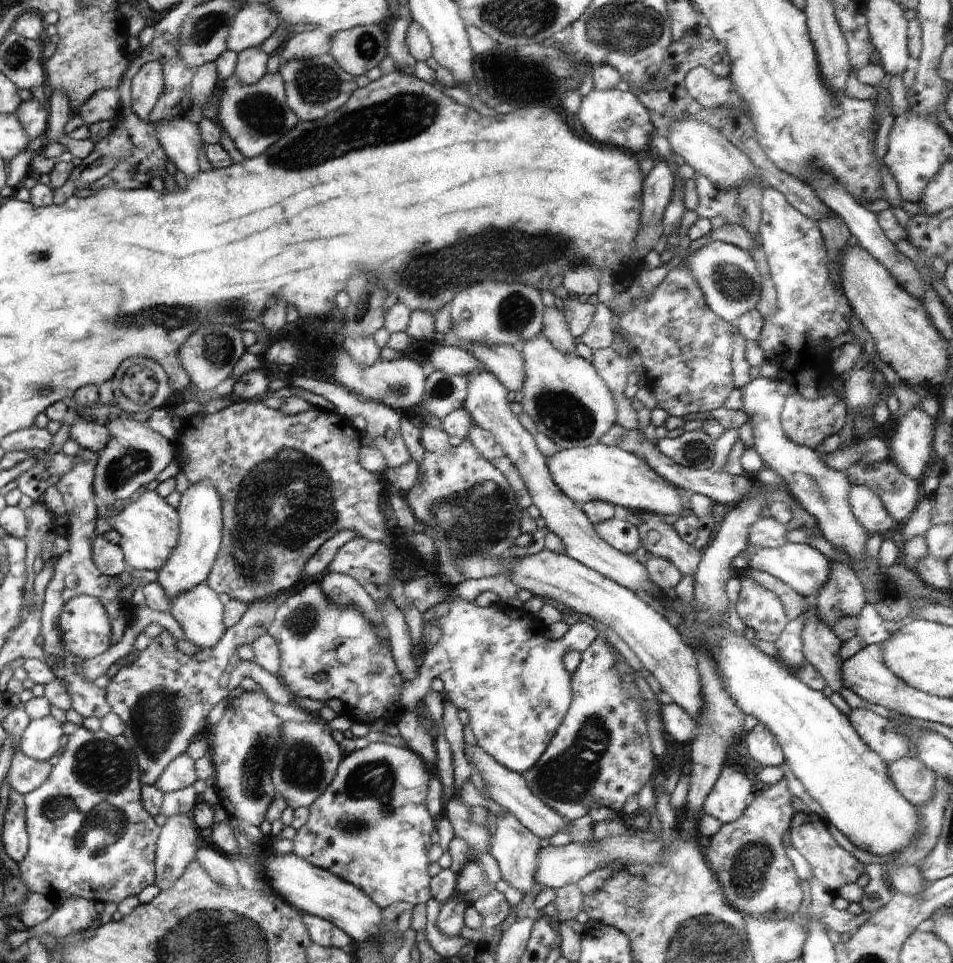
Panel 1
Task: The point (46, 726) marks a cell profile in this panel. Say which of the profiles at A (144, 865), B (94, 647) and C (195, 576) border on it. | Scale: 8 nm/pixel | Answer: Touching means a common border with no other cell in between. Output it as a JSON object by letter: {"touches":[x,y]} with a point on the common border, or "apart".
{"A":{"touches":[63,745]},"B":"apart","C":"apart"}

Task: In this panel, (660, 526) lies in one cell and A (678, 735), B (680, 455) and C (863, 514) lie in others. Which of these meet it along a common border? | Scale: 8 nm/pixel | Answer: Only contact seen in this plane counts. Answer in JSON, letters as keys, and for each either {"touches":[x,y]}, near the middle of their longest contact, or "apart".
{"A":"apart","B":"apart","C":"apart"}

